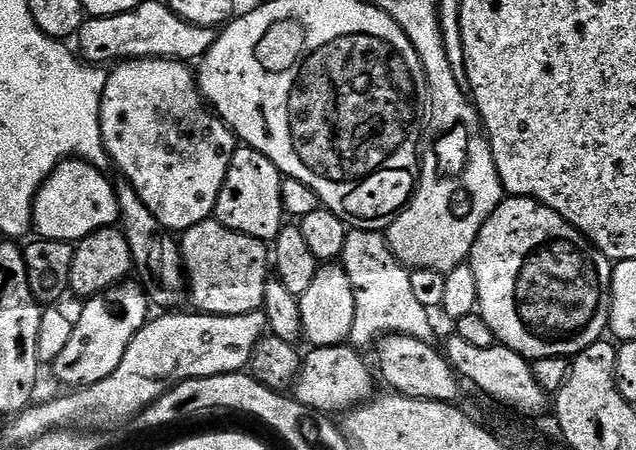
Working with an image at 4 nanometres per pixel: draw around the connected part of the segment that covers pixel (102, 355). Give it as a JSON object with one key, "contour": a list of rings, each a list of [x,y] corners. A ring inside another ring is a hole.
{"contour":[[[126,280],[116,286],[99,292],[93,298],[84,299],[81,315],[76,315],[71,332],[71,340],[67,340],[63,352],[51,364],[51,370],[65,388],[90,386],[115,372],[119,368],[119,360],[123,360],[123,352],[127,352],[127,344],[150,321],[151,303],[148,294],[136,281]]]}

